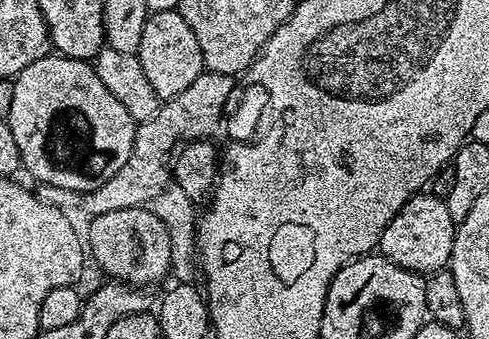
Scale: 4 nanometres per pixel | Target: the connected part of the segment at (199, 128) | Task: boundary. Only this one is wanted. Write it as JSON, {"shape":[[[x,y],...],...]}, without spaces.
{"shape":[[[205,70],[187,90],[165,100],[156,115],[152,115],[152,119],[141,122],[135,128],[132,155],[128,155],[128,163],[124,163],[124,167],[120,167],[120,171],[116,171],[112,179],[81,198],[86,215],[99,217],[108,211],[144,207],[164,191],[172,181],[172,166],[179,148],[188,141],[213,138],[213,133],[217,129],[219,131],[234,84],[235,78]]]}

